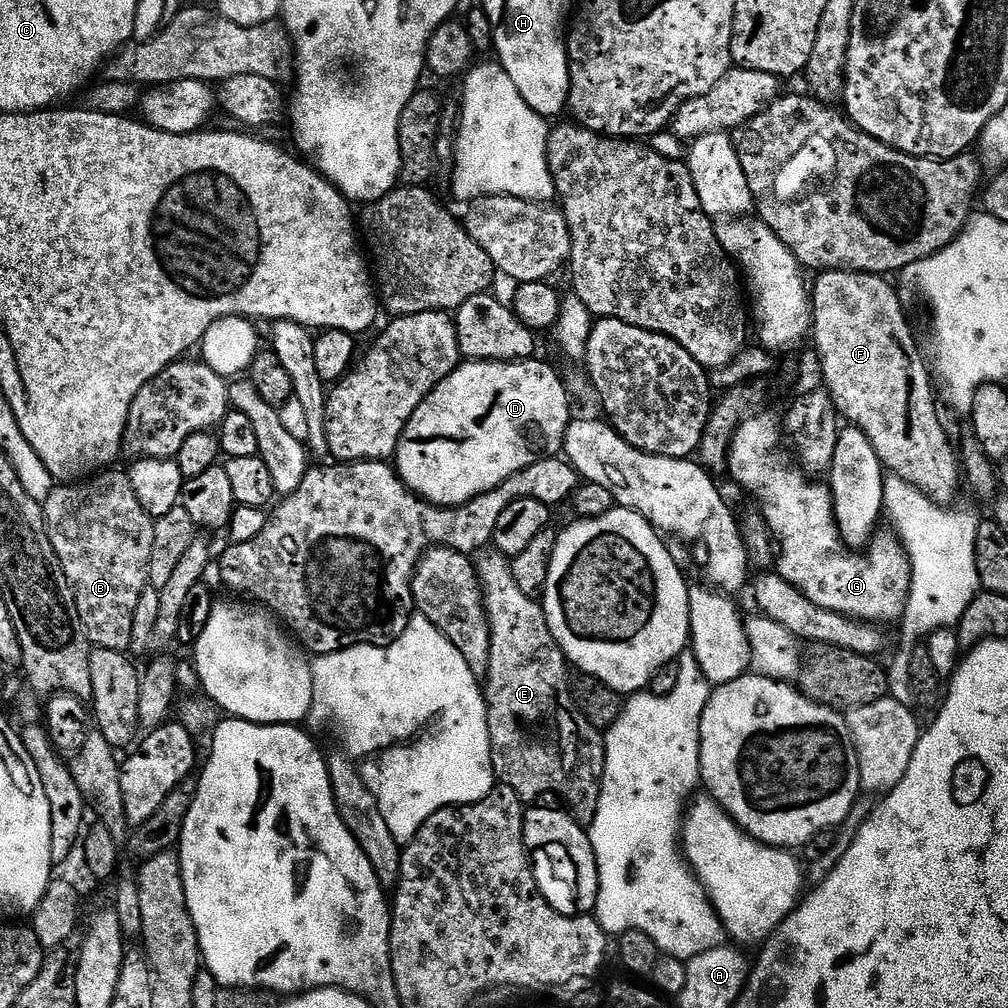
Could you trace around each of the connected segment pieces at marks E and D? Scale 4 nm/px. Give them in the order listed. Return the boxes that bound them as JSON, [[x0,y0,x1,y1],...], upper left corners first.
[[474,546,604,826],[394,358,570,508]]

